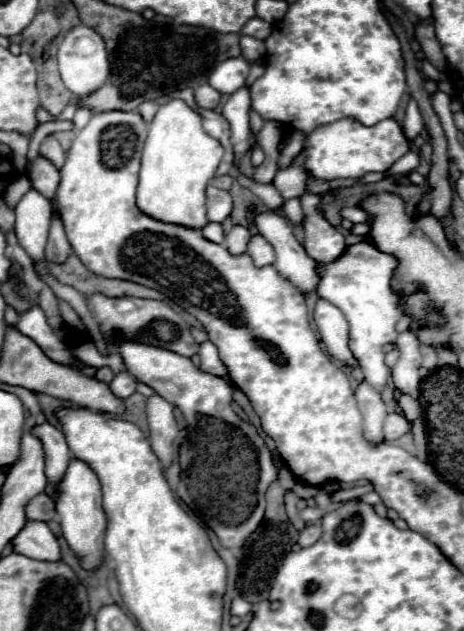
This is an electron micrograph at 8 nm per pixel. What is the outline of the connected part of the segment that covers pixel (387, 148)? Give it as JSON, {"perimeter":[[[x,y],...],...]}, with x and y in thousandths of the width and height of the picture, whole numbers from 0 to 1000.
{"perimeter":[[[765,187],[688,200],[657,222],[657,269],[675,282],[722,285],[782,279],[791,273],[834,273],[869,244],[881,241],[881,225],[851,187],[830,187],[808,200],[787,200]]]}

